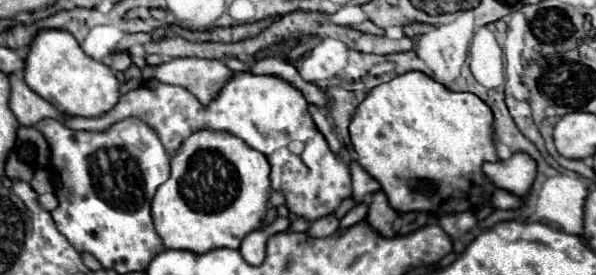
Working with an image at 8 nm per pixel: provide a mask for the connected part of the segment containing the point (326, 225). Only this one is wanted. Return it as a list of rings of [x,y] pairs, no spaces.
[[[326,216],[322,220],[316,220],[312,222],[312,226],[308,228],[308,236],[310,238],[326,238],[326,236],[332,236],[334,232],[338,230],[338,220],[336,216]]]

